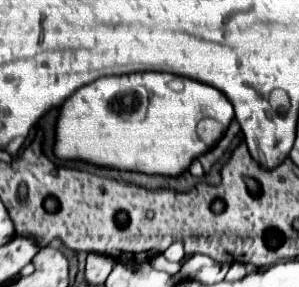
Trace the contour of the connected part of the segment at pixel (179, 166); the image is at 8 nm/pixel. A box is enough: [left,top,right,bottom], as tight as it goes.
[54,71,234,177]

